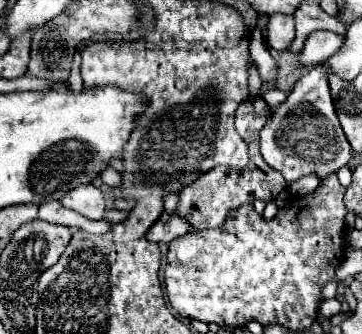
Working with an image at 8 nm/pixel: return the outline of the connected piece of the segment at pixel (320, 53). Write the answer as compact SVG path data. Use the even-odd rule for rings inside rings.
M315 31L307 37L303 53L301 53L301 65L321 63L329 59L333 53L337 53L345 43L345 35L333 33L333 31Z

